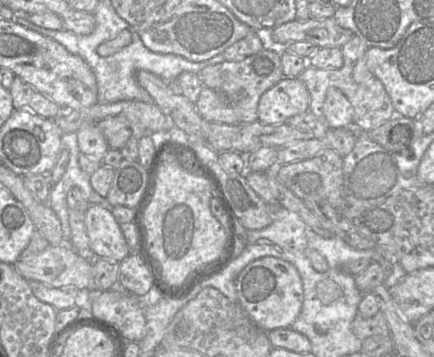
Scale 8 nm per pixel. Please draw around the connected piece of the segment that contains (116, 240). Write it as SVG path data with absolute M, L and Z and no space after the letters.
M110 204L90 205L85 213L85 227L95 256L121 262L130 255L120 223L113 216Z

